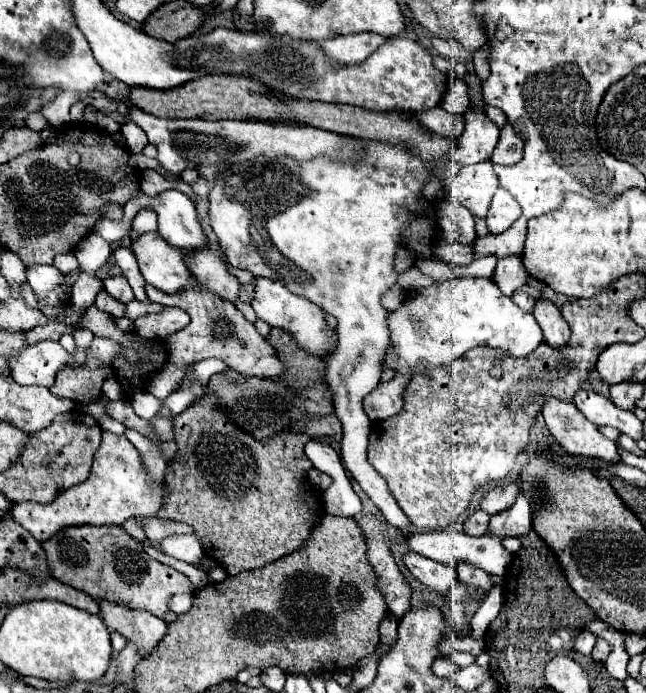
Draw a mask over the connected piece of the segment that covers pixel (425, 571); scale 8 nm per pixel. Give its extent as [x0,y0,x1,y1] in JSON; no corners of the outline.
[403,552,457,596]

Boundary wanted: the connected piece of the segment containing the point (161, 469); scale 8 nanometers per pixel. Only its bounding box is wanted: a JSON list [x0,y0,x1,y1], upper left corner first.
[125,428,167,482]

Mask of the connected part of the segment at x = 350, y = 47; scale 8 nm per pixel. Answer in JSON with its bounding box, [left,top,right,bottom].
[321,32,385,64]

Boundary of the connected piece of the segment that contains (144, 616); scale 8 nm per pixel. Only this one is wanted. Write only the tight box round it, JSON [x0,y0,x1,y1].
[99,600,167,656]

